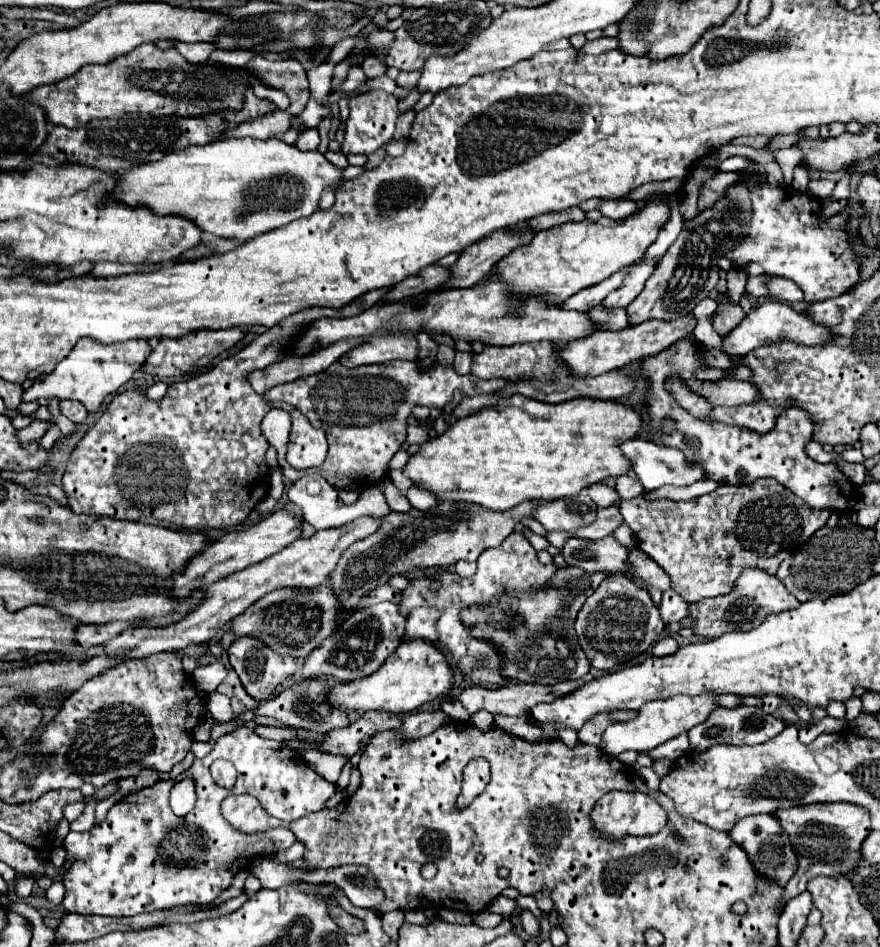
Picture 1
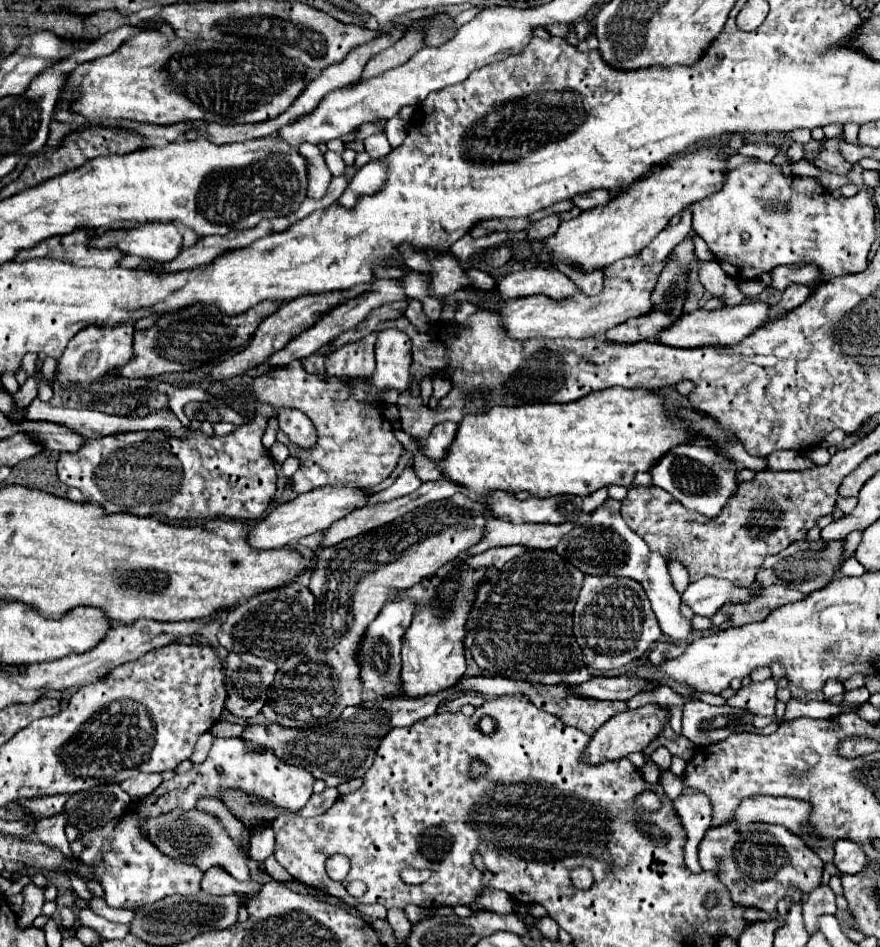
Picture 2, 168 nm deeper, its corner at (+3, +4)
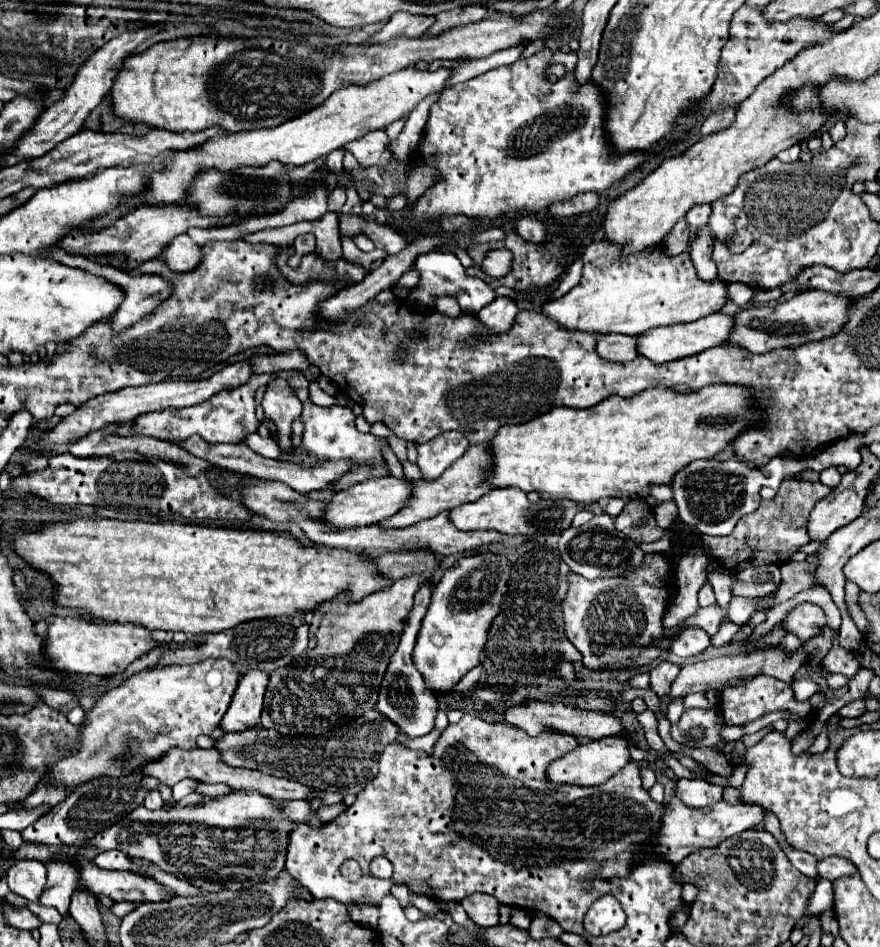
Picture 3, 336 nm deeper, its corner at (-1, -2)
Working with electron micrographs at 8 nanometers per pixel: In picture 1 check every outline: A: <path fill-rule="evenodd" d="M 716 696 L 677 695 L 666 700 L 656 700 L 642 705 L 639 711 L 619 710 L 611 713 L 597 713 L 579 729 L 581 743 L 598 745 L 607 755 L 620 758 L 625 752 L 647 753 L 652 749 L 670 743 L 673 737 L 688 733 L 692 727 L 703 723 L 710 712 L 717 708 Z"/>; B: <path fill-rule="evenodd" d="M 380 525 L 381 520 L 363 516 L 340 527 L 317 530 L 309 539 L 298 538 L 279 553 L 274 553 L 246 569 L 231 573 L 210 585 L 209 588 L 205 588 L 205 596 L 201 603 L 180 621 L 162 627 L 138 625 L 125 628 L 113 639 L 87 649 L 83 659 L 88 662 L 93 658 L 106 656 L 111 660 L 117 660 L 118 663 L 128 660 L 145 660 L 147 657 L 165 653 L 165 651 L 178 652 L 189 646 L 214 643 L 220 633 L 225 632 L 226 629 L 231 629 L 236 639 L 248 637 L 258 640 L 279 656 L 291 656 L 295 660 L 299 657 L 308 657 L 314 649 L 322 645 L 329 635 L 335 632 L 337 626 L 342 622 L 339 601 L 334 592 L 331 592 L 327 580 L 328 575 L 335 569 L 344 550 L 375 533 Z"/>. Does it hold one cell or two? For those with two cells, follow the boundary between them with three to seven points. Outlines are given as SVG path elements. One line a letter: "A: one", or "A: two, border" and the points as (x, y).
A: two, border (637, 712), (632, 718), (612, 723), (601, 734), (601, 737)
B: two, border (327, 583), (309, 588), (283, 587), (267, 592), (238, 614), (230, 622), (230, 628)

